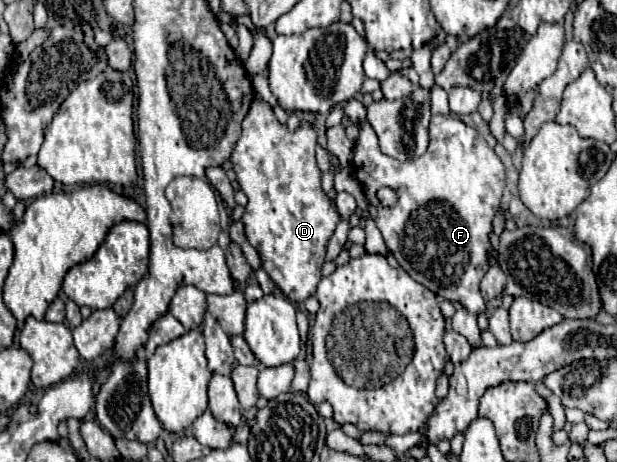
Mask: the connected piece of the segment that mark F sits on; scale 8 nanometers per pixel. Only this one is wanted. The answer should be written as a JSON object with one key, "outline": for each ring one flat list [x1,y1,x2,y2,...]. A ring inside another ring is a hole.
{"outline":[[448,114,448,116,432,116,428,150,426,150,420,158,400,162,400,160,396,160,396,158,390,158,390,156,382,154,382,152,380,152,380,146,378,146,378,138,376,138,372,126,370,126,368,122,360,122,360,136,358,136,356,148,354,148,354,176,356,176,356,180,362,184,362,188,366,190,366,196,368,196,368,198,372,200,372,204,376,206,376,210,378,210,376,226,378,226,378,230,382,232,388,250,394,254,394,258,400,262,400,266,402,266,416,282,420,282,422,286,426,286,426,288,432,290,434,294,438,294,438,296,442,296,442,298,446,298,446,300,458,300,468,312,472,312,472,314,476,314,476,316,482,314,482,312,486,310,486,300,482,298,478,286,480,286,482,276,484,276,486,270,488,270,488,248,490,248,490,238,488,238,488,234,492,232,492,218,494,218,494,214,500,210,500,198,502,198,502,192,504,192,504,186,506,186,506,182,504,182,504,164,502,164,500,158,494,154,494,150,484,142,484,138,482,138,474,128,466,126,462,120,458,120,458,118,452,116,452,114],[384,186,388,186,388,188,392,188,392,190,396,192,398,200,396,200,394,206,382,206,380,200,376,198,376,192,378,192,380,188,384,188]]}

